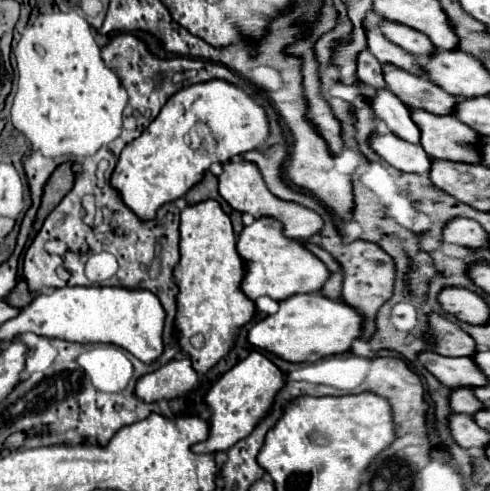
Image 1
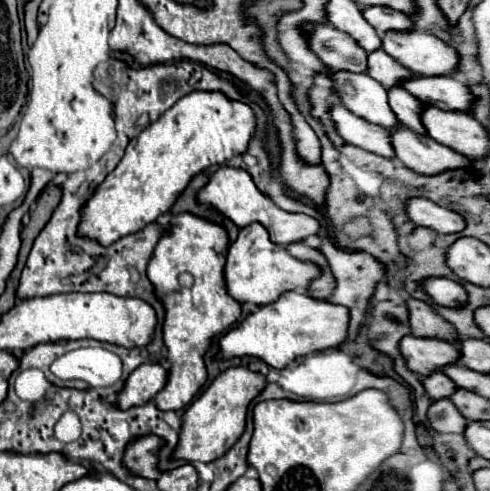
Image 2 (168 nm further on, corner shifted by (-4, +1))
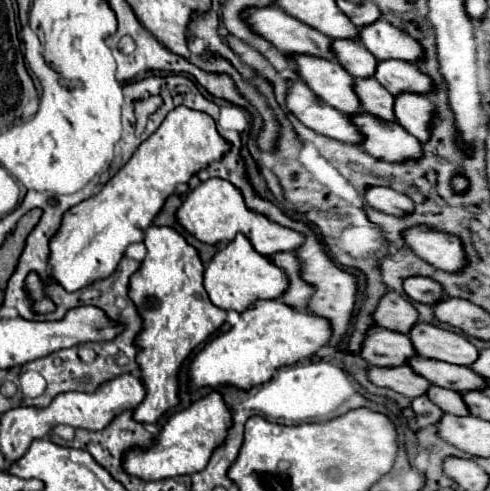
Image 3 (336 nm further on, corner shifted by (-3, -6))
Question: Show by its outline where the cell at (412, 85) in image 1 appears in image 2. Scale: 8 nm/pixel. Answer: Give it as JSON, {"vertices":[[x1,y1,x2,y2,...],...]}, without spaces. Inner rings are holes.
{"vertices":[[376,49,368,53,366,73,378,83,382,83,386,89,390,89,390,85,398,85,398,77,402,77,402,73,410,73,410,71,398,65,398,61,394,61,390,55,382,53,382,49]]}

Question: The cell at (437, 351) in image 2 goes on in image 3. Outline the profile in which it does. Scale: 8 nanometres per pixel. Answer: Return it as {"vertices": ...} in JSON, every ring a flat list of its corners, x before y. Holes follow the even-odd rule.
{"vertices":[[375,326,367,332,361,356,373,366,397,368,409,364,409,358,417,356,417,352,413,352,413,344,407,334]]}

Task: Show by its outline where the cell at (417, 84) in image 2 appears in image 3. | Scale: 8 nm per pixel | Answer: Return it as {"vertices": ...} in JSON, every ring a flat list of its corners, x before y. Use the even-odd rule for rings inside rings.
{"vertices":[[403,60,379,62,375,78,393,96,397,96,397,92,417,92,421,96,429,96,429,88,433,88,433,80,429,80,425,72]]}

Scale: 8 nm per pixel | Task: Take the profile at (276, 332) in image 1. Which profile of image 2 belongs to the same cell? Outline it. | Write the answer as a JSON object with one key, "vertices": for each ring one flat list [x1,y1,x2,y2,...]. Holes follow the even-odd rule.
{"vertices":[[286,291,274,303,258,307,238,327,230,329,218,341,218,353,214,357,232,359,250,355,262,359,274,369,284,369,298,357,338,347,348,335,348,321,350,315,342,305,334,305,330,301,314,301,312,297,306,297,306,293,298,291]]}

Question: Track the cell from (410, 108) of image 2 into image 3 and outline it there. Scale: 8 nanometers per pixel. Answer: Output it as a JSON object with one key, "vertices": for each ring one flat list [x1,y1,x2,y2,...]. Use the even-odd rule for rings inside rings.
{"vertices":[[365,78,365,80,355,80,355,92,361,100,361,106,365,112,381,118,381,120,393,120,393,94,385,88,381,88,381,84,377,84,377,80,373,78]]}

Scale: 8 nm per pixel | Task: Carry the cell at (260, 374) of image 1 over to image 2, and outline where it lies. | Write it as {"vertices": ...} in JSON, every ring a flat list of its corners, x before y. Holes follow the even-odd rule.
{"vertices":[[230,367,222,371,210,383,210,387,202,395,198,395,194,403,184,411,178,445,172,451,172,459,184,459,188,463,210,463,222,457,222,453,226,453,226,449,230,449,230,445,234,445,234,441,238,441,238,437,242,435,242,429,246,425,246,409,264,385,266,381,262,381,262,375,246,367]]}

